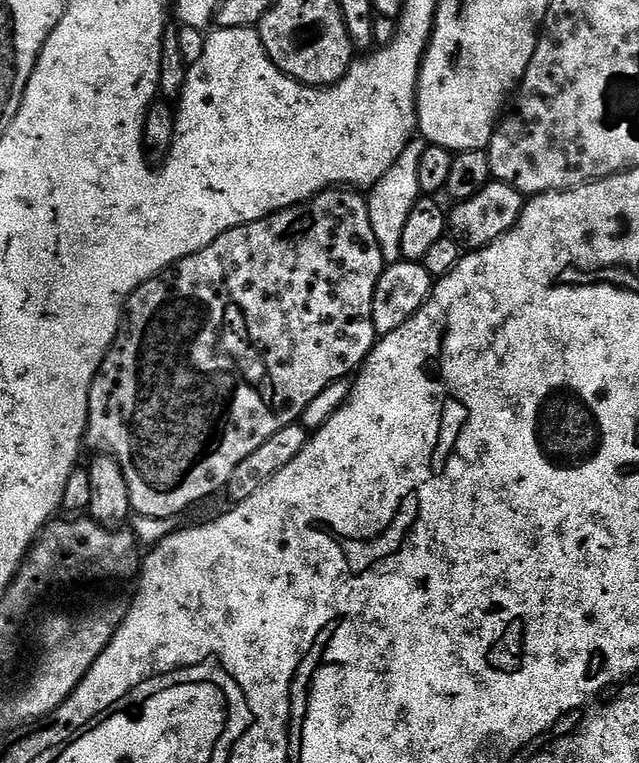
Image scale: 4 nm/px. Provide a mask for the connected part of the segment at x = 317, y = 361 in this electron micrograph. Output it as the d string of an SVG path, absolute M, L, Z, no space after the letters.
M339 187L319 192L309 200L295 204L293 208L275 212L258 222L238 226L210 242L210 246L198 250L198 254L182 258L171 268L165 268L163 272L139 284L124 301L118 334L104 353L98 374L92 379L86 433L87 447L96 448L92 450L116 460L126 480L132 512L149 516L152 520L168 520L202 503L219 488L220 491L225 489L238 462L254 454L254 450L258 450L266 438L274 438L278 430L297 423L306 406L310 406L310 402L318 398L326 386L351 377L363 365L378 339L372 321L372 299L378 278L384 273L385 267L386 261L378 246L378 238L374 238L374 230L370 226L367 199L359 191Z

